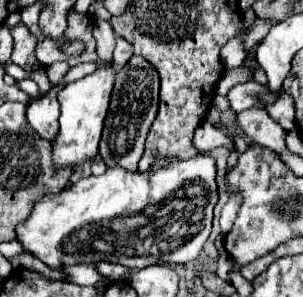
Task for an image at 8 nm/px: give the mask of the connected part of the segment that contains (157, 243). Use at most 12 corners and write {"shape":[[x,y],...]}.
{"shape":[[216,162],[108,168],[16,226],[50,268],[194,260]]}

